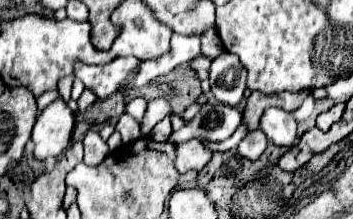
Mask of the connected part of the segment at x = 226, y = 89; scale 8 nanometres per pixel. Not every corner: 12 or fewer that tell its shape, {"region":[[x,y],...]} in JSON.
{"region":[[238,56],[212,60],[210,86],[218,102],[238,106],[248,70]]}

